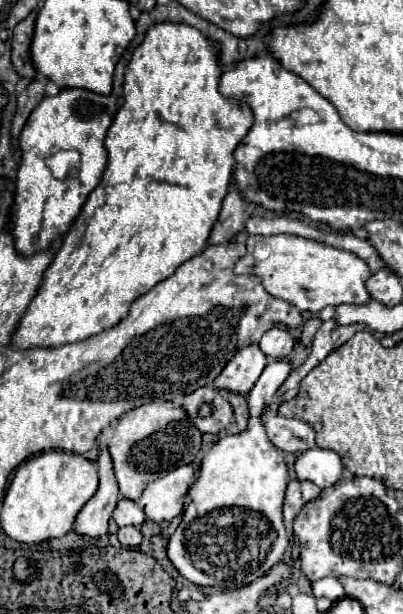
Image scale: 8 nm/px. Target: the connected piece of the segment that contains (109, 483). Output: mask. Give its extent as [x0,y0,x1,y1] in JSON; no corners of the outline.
[75,447,119,537]

